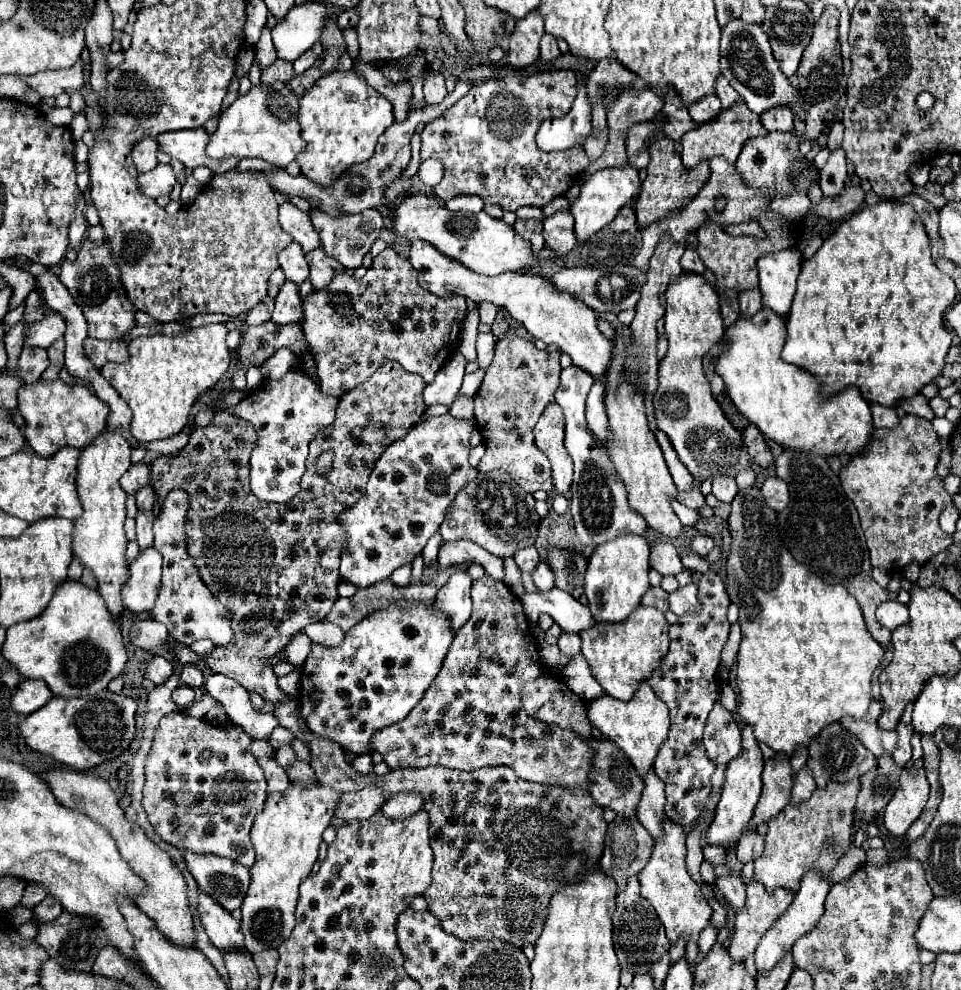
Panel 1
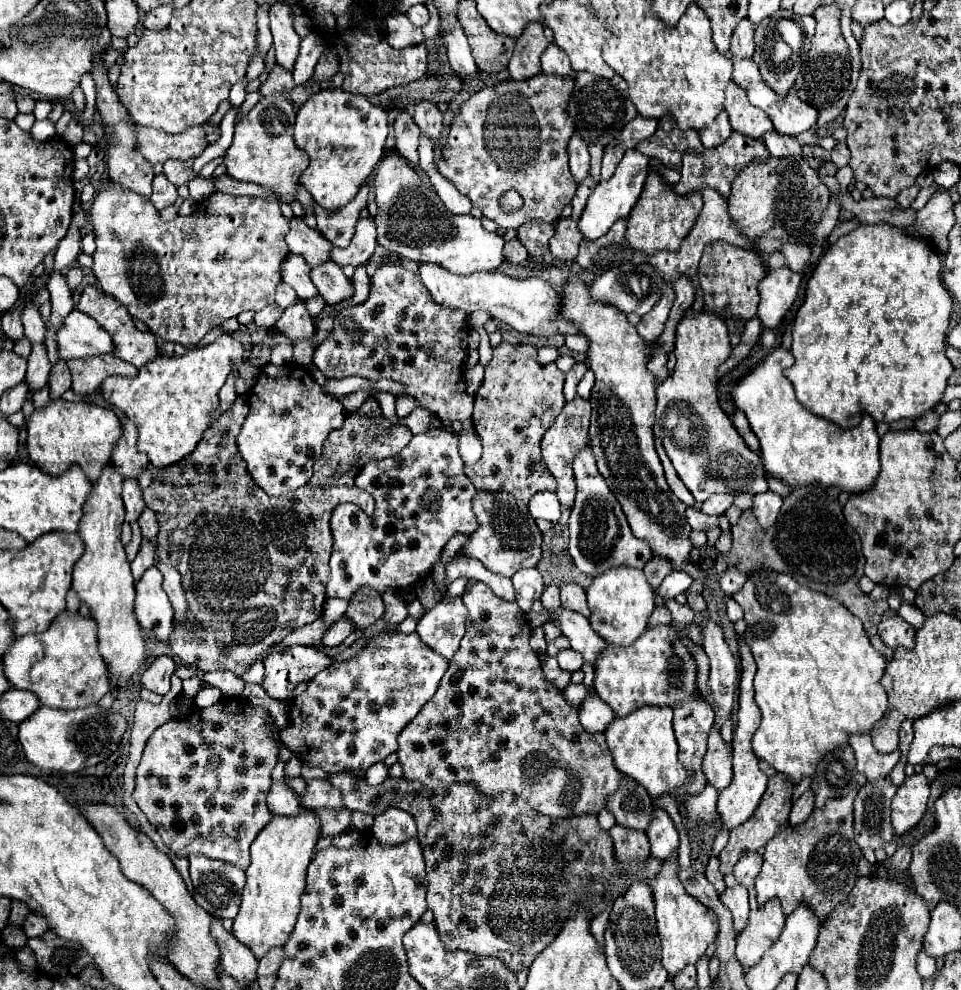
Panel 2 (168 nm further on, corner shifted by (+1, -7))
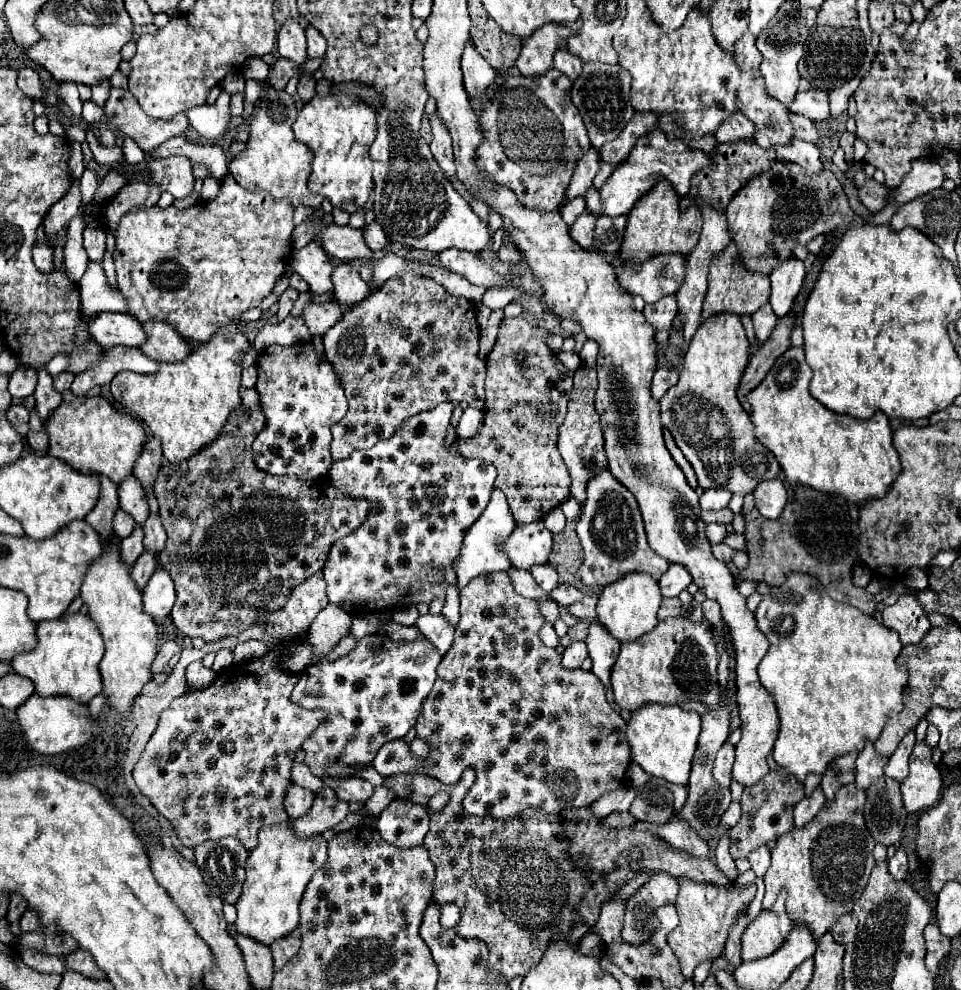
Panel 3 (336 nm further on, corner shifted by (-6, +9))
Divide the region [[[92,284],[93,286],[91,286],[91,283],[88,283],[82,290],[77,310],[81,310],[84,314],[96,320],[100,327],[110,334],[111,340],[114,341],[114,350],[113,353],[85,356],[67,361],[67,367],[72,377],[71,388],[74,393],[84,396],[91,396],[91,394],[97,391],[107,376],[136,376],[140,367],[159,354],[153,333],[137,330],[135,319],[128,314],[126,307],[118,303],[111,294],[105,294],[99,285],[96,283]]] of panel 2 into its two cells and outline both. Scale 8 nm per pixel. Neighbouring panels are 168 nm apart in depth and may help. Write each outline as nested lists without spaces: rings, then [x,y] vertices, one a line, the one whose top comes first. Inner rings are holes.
[[[88,283],[82,290],[77,310],[81,310],[84,314],[96,320],[100,327],[110,334],[111,340],[114,341],[114,356],[117,356],[120,360],[124,360],[126,363],[133,364],[138,369],[155,358],[159,354],[159,349],[153,333],[137,330],[135,319],[128,314],[126,307],[118,303],[111,294],[105,294],[99,285],[96,283],[92,284],[93,286],[91,286],[91,283]]]
[[[114,353],[70,359],[67,367],[71,372],[72,390],[84,396],[91,396],[97,391],[107,376],[134,377],[138,372],[133,364],[120,360]]]

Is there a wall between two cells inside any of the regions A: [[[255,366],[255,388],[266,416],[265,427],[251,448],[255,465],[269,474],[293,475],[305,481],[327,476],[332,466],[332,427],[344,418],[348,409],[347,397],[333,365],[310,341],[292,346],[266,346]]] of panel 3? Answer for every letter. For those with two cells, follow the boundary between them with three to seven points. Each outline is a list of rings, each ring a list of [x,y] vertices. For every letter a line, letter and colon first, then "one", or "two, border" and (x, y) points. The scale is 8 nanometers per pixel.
A: one

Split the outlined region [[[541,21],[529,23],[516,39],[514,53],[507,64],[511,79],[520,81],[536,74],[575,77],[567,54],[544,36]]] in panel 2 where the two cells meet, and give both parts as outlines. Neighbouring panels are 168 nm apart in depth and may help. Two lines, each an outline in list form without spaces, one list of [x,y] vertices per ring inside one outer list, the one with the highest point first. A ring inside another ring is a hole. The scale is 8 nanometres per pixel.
[[[541,21],[529,23],[516,39],[514,53],[507,64],[511,79],[520,81],[541,73],[541,56],[551,43],[544,36]]]
[[[551,43],[541,56],[541,73],[562,77],[575,77],[567,54]]]

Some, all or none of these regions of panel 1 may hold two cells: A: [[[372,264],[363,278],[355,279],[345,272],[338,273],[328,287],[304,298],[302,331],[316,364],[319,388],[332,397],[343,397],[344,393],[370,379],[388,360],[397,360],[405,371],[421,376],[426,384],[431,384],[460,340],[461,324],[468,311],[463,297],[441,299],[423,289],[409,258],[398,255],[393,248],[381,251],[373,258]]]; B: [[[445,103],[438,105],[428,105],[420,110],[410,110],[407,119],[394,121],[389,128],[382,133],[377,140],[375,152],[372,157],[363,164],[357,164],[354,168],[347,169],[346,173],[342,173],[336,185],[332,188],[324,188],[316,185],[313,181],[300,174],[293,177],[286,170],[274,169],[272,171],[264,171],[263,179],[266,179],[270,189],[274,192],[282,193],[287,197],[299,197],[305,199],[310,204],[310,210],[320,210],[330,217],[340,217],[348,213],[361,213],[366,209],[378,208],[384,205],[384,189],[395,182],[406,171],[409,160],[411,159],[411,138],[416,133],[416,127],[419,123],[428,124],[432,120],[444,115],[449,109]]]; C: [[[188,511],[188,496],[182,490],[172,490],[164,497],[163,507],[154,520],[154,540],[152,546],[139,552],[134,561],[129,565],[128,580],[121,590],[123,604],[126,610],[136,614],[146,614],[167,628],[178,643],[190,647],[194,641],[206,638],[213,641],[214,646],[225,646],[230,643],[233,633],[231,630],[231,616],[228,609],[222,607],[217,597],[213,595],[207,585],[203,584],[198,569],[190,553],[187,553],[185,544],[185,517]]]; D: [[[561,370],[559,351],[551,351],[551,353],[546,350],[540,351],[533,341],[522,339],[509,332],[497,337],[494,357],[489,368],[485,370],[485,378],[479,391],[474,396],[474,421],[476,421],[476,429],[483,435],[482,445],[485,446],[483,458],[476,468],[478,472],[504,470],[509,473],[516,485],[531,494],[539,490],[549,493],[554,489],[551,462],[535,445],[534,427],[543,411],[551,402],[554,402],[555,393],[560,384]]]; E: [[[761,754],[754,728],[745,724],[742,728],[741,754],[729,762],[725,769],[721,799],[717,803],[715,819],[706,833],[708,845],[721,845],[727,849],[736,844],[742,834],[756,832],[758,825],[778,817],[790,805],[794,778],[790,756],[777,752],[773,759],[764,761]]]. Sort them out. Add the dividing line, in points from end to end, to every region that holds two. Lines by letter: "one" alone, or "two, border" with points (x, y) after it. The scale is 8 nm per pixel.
A: one
B: one
C: two, border (151, 546), (161, 556), (161, 585), (149, 615)
D: one
E: two, border (764, 761), (760, 794), (744, 832)

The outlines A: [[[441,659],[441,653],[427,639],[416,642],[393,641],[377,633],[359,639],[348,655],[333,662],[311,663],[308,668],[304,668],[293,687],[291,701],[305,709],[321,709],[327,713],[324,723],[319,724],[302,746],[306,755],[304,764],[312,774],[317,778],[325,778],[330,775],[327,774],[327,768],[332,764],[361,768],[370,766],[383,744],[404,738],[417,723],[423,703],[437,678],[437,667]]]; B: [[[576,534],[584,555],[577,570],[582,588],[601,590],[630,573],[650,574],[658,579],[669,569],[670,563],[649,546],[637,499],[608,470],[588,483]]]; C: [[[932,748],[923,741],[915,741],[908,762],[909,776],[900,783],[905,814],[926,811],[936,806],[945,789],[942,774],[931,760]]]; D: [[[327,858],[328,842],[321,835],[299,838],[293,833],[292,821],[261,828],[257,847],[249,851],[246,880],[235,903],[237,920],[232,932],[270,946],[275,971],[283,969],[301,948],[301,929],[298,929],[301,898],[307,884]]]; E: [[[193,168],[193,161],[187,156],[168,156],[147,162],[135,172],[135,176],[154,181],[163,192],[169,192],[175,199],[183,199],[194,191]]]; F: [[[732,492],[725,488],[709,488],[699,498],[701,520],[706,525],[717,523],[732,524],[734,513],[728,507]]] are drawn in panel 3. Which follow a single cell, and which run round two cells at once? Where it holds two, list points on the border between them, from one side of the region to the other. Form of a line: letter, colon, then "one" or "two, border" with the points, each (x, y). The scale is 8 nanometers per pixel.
A: one
B: one
C: one
D: two, border (297, 929), (275, 939), (269, 945)
E: one
F: two, border (727, 507), (713, 510), (700, 511)

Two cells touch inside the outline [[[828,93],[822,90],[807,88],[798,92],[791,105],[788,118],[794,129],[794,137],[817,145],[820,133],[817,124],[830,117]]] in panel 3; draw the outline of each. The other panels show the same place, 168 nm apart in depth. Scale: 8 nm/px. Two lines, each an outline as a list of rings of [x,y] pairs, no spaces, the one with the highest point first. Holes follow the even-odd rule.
[[[807,88],[797,93],[791,105],[788,106],[788,110],[790,110],[790,113],[802,114],[818,124],[830,117],[829,107],[828,93],[814,88]]]
[[[789,113],[788,118],[791,121],[794,129],[794,137],[798,140],[804,140],[817,145],[820,137],[820,133],[817,130],[817,124],[809,120],[802,114]]]

